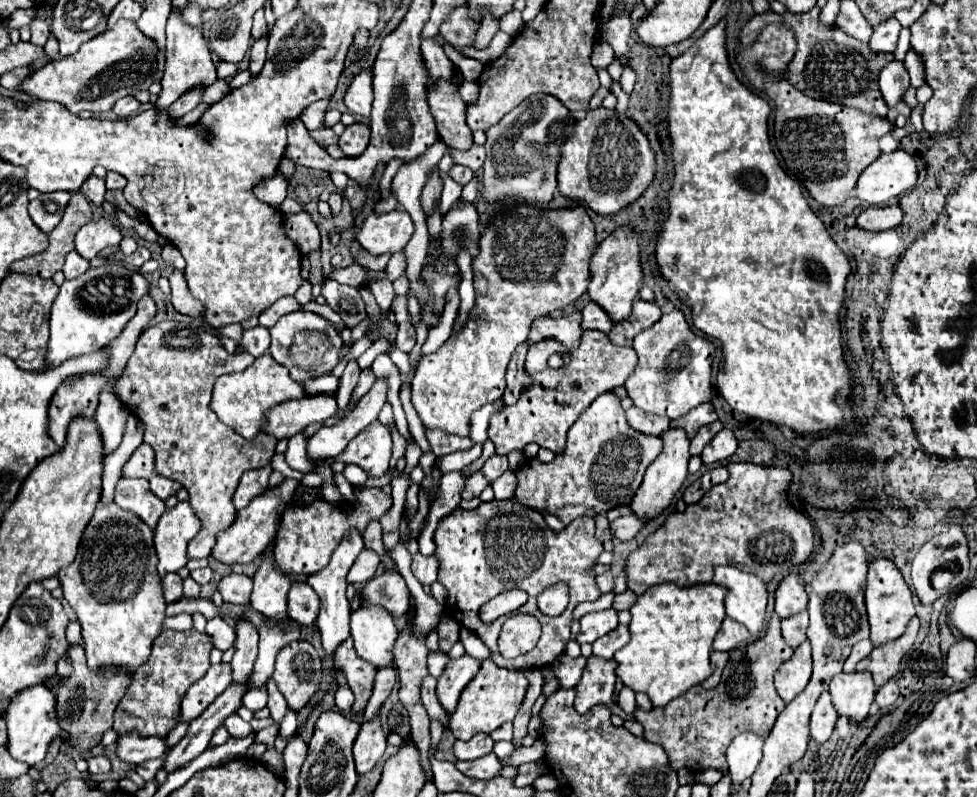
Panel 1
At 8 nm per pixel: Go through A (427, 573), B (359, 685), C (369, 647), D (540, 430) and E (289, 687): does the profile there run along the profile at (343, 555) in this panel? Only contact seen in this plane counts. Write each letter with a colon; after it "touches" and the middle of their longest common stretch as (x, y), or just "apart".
A: apart
B: touches (335, 650)
C: touches (349, 623)
D: apart
E: touches (314, 692)

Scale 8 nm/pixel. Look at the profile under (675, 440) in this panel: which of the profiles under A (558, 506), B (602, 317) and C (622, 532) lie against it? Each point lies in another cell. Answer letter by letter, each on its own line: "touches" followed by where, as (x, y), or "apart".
A: touches (646, 470)
B: apart
C: touches (637, 514)

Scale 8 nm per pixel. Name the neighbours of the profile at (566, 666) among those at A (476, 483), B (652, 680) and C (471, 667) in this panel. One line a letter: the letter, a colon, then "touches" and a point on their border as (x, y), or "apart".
A: apart
B: apart
C: apart

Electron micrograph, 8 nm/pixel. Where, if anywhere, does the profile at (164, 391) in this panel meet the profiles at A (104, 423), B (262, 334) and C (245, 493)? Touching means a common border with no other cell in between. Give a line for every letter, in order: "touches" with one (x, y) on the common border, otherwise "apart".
A: touches (120, 399)
B: touches (250, 353)
C: touches (238, 483)

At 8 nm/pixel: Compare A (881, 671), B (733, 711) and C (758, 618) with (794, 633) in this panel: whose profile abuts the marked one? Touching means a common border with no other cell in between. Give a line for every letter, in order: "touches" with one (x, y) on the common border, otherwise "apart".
A: apart
B: touches (782, 636)
C: apart

